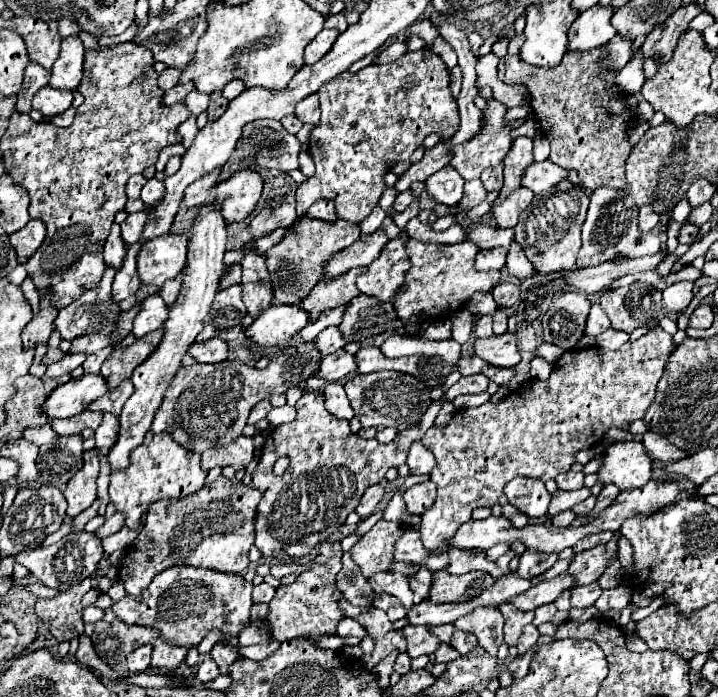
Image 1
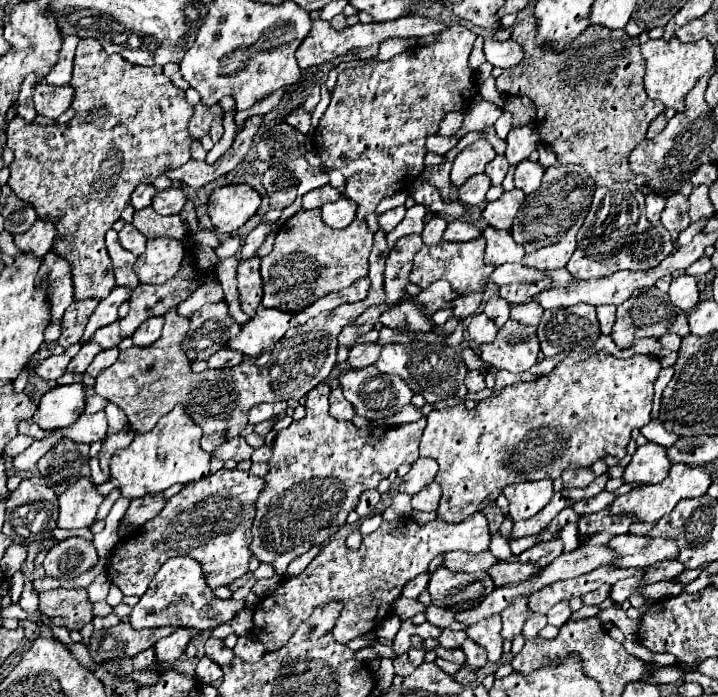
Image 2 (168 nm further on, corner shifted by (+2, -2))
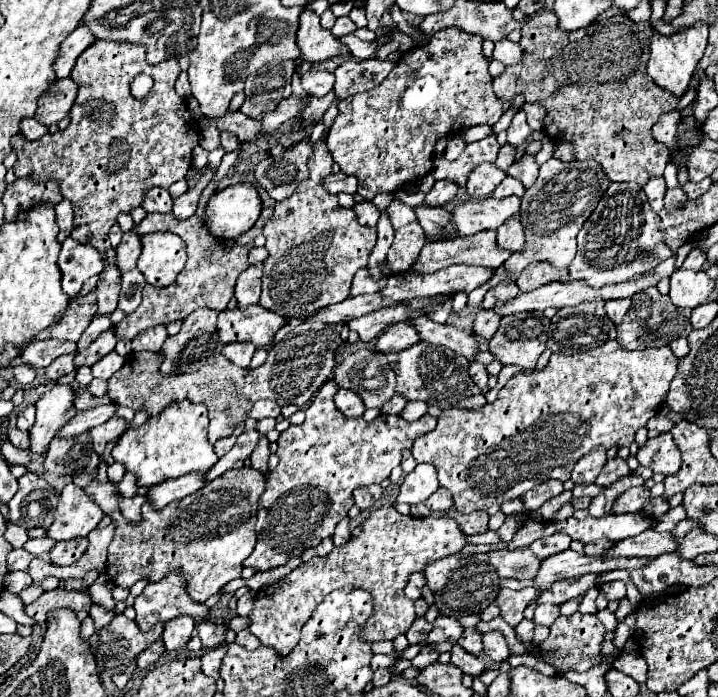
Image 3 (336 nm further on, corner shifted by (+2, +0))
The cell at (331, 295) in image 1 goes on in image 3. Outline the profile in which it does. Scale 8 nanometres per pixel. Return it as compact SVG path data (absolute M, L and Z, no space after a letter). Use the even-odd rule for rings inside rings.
M361 268L355 278L353 278L353 286L351 286L351 296L359 296L359 294L369 294L369 292L379 292L379 284L377 280L371 278L367 268Z

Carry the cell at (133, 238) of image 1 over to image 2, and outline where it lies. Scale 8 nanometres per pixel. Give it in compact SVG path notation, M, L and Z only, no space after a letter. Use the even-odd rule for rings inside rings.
M125 224L125 226L121 228L121 232L119 232L119 242L121 242L121 246L123 246L125 250L133 252L135 256L139 256L139 254L145 252L145 242L147 242L147 238L145 238L133 224Z

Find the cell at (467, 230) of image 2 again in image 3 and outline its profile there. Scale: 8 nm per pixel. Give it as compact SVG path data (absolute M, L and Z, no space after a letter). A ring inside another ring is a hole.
M421 202L419 206L415 206L415 214L417 222L431 240L441 240L453 230L451 212L447 212L441 206L427 206L425 202Z

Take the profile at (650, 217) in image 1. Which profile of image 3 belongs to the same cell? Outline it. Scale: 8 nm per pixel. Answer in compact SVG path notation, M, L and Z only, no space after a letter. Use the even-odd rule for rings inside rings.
M659 176L659 178L651 178L645 186L643 186L643 192L647 194L647 200L651 204L651 208L655 212L659 212L663 208L663 198L665 198L665 180Z

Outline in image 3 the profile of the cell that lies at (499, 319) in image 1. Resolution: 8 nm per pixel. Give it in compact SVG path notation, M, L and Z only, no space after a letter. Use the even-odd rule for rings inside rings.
M509 280L509 282L501 282L497 284L495 288L491 288L487 294L485 294L485 300L483 300L483 306L485 308L491 308L497 300L507 300L507 298L515 298L519 294L519 288L517 288L517 282L515 280Z

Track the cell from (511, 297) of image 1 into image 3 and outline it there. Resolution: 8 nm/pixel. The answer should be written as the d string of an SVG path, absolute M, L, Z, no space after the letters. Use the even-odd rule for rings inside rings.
M535 262L535 264L529 264L521 276L517 278L517 284L523 292L527 290L533 290L541 284L547 284L555 280L565 281L569 278L567 269L554 268L549 262Z

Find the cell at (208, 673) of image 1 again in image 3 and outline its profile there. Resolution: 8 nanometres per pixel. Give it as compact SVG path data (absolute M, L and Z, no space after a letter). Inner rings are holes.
M227 644L219 646L219 648L213 648L213 650L207 650L203 654L203 672L211 678L219 678L219 666L221 666L221 658L225 656L227 652Z

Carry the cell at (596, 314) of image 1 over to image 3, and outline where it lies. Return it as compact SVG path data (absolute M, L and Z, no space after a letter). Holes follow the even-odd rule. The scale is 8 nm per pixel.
M607 300L607 304L605 304L605 310L615 324L619 324L623 320L623 316L627 314L629 308L631 308L631 300Z

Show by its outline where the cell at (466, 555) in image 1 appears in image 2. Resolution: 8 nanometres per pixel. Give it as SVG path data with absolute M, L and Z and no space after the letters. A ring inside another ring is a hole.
M499 560L499 564L493 564L487 574L493 578L493 582L497 586L505 586L505 584L515 584L515 582L521 582L521 580L527 580L531 578L533 574L537 572L535 566L531 564L521 564L521 562L503 562Z

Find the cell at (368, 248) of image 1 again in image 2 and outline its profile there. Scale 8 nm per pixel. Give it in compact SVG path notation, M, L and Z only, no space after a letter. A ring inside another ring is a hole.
M415 204L413 208L407 210L405 218L395 226L395 230L391 230L387 234L387 246L391 248L401 236L407 236L407 234L421 234L423 232L423 216L429 212L429 208L421 206L421 204Z

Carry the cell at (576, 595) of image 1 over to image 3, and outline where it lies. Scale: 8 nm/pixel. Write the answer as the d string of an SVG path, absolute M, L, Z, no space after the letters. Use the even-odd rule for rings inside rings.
M619 580L617 582L609 582L609 584L601 586L599 590L605 592L609 600L623 600L627 596L627 584L625 582L619 582Z

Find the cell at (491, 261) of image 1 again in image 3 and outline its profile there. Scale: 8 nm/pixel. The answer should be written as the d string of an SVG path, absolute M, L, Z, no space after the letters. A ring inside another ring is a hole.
M519 212L513 214L503 226L497 228L497 242L501 248L507 248L511 252L521 250L521 246L525 242L525 232L523 232L523 224L519 220Z

